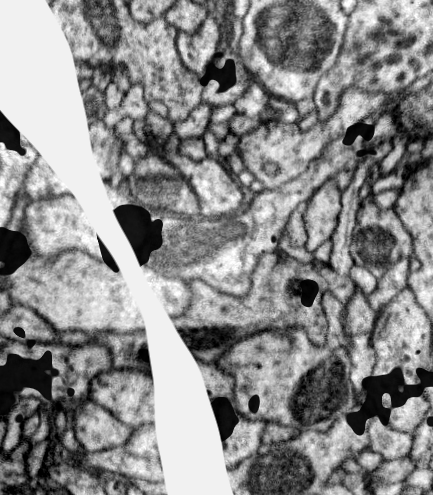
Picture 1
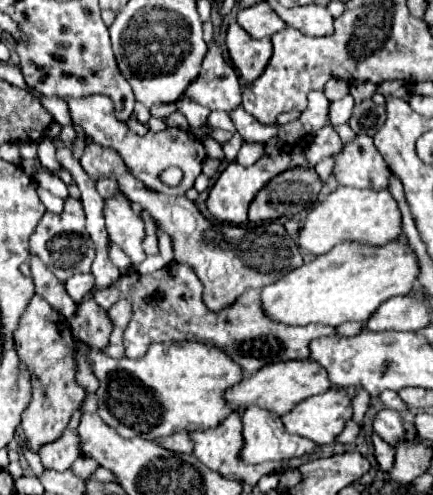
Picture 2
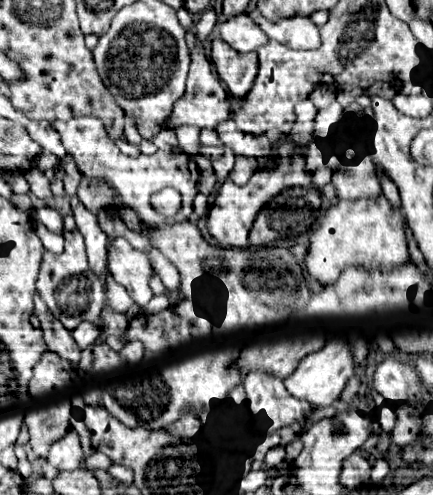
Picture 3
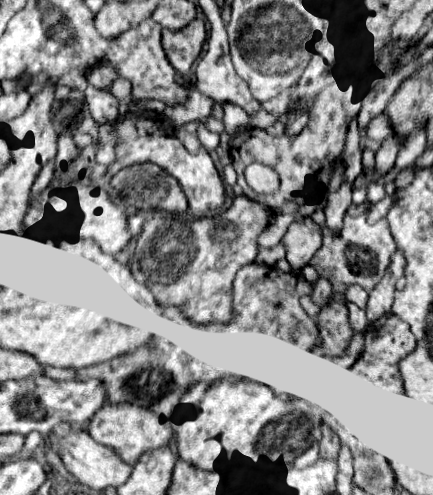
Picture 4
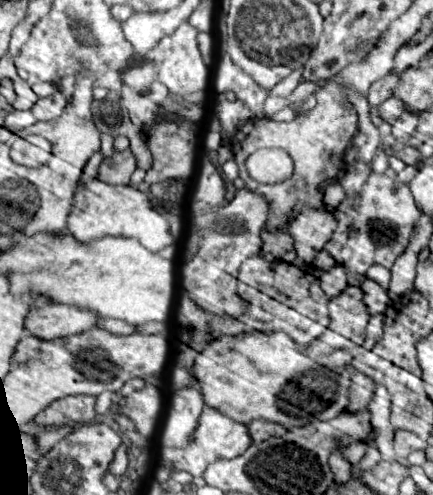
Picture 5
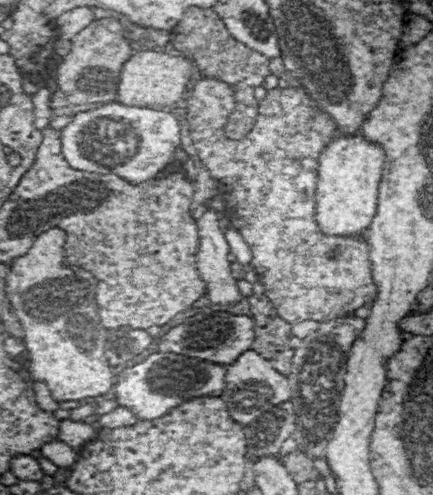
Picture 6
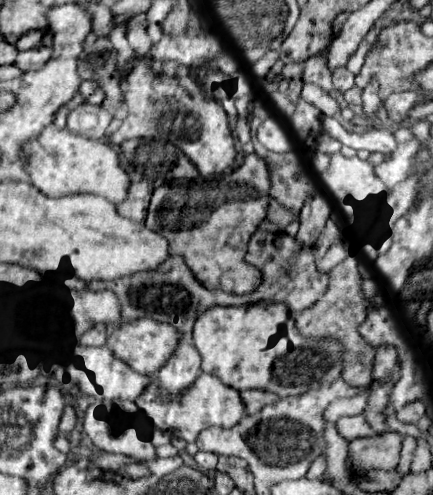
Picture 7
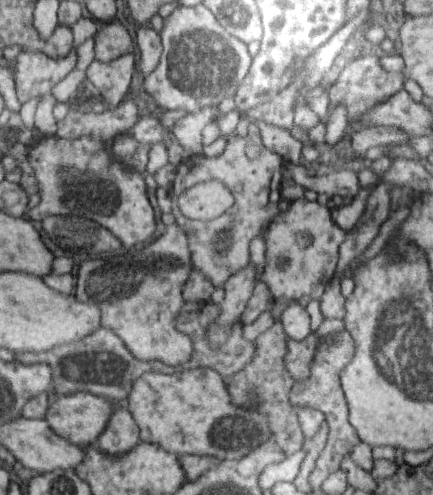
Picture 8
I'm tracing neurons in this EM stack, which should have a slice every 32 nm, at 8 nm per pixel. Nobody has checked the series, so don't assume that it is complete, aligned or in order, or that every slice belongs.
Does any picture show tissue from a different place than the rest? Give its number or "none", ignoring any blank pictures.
6

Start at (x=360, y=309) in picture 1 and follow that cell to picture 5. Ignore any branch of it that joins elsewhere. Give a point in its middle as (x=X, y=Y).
(x=349, y=316)

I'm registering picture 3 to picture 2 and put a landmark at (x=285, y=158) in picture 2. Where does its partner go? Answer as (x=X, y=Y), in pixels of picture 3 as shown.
(x=279, y=173)

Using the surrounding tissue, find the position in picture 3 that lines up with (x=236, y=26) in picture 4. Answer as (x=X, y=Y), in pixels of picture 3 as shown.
(x=179, y=44)

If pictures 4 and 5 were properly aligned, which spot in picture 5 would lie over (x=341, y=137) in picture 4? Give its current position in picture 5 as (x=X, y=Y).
(x=353, y=117)

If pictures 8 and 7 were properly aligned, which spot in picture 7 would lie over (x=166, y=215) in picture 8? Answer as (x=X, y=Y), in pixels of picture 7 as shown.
(x=244, y=145)

